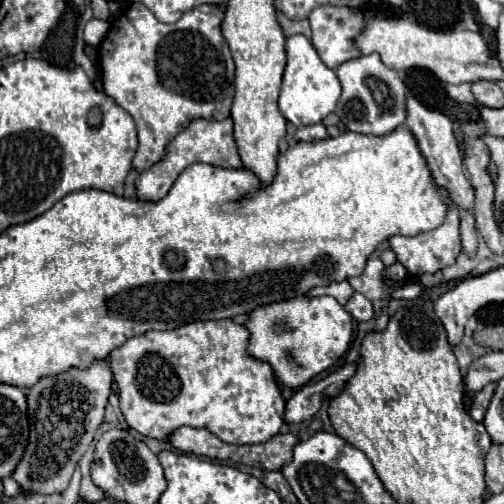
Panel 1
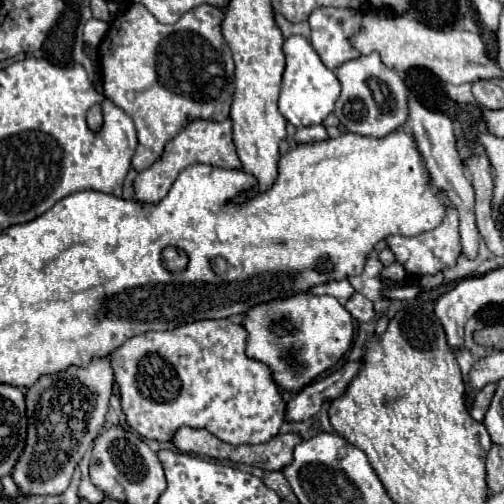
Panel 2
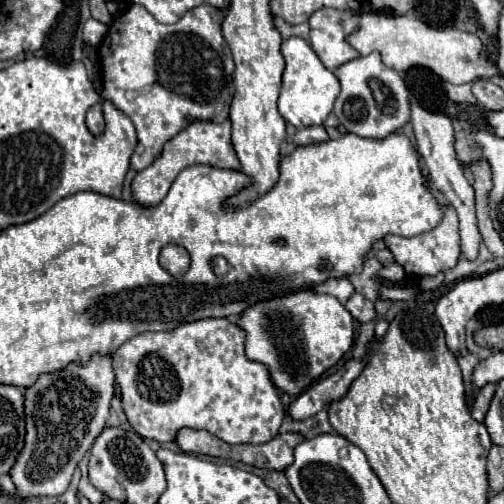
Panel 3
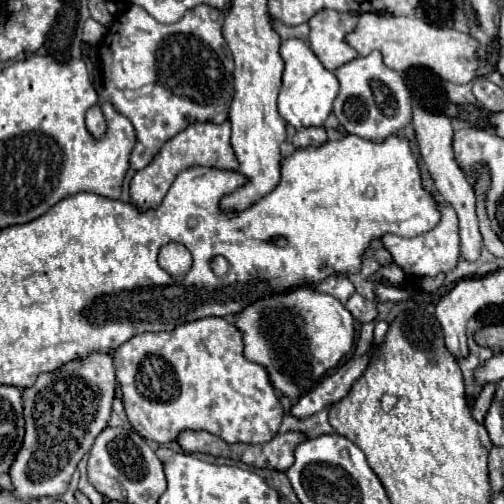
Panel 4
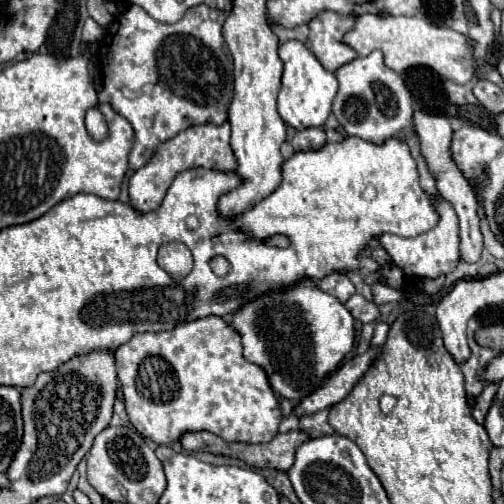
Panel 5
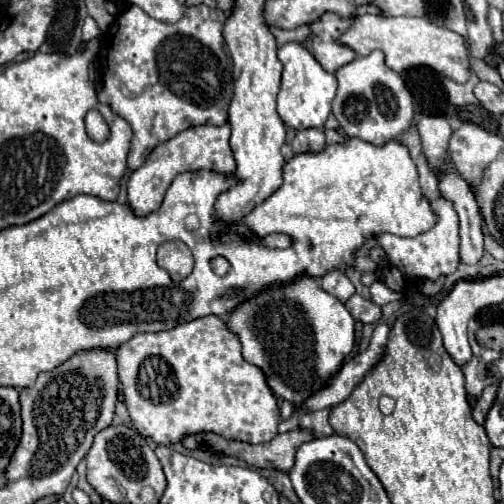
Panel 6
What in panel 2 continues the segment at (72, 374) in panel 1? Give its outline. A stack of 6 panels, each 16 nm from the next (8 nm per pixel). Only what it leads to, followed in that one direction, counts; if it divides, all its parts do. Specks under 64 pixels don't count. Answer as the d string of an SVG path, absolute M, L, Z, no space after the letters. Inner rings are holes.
M96 356L84 368L68 366L66 372L40 376L38 382L26 390L28 436L22 456L12 468L18 496L62 494L68 488L74 468L106 422L112 386L114 372L110 358Z

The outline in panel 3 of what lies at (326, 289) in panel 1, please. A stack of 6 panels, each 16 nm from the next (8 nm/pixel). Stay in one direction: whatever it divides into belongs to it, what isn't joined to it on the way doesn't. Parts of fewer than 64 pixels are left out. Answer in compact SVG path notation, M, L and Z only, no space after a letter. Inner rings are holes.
M332 278L332 280L326 280L324 284L314 286L314 290L320 292L320 294L330 294L330 296L338 298L342 304L346 304L346 300L354 294L354 286L350 284L348 278Z

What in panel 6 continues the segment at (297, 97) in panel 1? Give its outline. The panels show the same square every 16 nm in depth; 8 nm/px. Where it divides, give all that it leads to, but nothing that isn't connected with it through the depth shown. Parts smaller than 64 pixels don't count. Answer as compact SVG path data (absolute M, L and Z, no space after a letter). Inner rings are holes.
M300 42L284 44L278 50L278 60L284 66L278 94L278 114L284 120L284 124L288 124L288 128L294 128L294 130L324 128L324 122L330 114L330 104L338 88L334 74L328 74L326 70L322 70L322 66L316 62L310 50Z

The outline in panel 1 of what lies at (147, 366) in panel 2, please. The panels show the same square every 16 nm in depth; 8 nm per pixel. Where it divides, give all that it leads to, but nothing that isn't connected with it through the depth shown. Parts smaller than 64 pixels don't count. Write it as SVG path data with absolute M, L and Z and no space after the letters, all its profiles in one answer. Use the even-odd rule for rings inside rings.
M200 320L168 332L146 332L126 340L108 360L120 390L120 408L132 430L166 442L180 426L206 428L228 444L262 444L284 424L284 398L272 368L246 354L248 330L232 320Z

